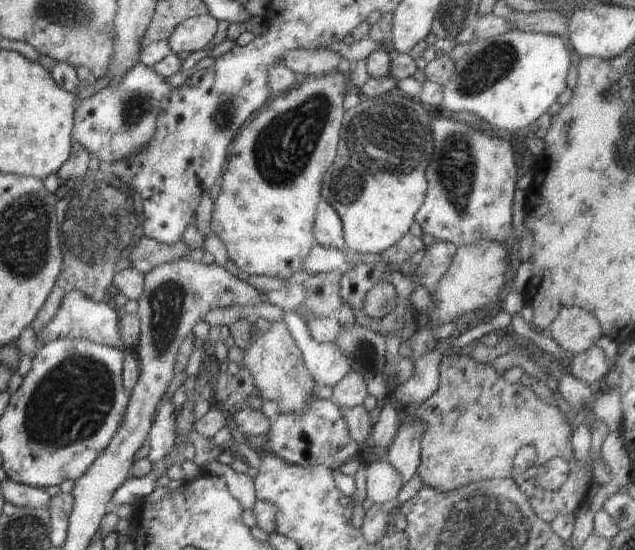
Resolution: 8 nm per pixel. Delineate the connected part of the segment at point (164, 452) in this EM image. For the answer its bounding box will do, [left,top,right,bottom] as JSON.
[147,397,175,464]

